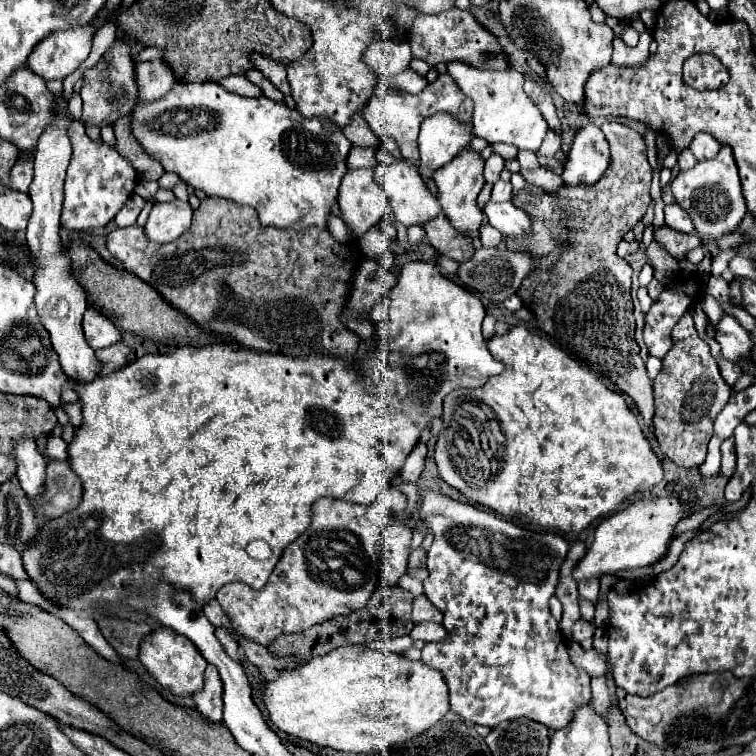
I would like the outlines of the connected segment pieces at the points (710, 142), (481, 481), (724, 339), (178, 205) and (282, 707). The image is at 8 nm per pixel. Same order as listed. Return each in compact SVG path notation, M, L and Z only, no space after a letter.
M698 134L692 144L690 144L692 154L696 156L696 160L710 160L718 154L720 144L710 136L710 134Z
M516 326L512 330L508 330L502 336L494 336L488 340L488 350L490 354L504 362L506 370L500 376L494 376L488 380L486 386L476 388L476 390L468 390L468 388L460 388L454 390L446 396L444 400L444 428L438 436L438 444L436 444L436 466L440 476L444 478L444 482L452 488L456 488L466 500L480 504L484 508L490 508L502 516L508 518L518 518L518 516L528 516L530 520L534 520L538 526L548 528L548 530L560 530L560 532L582 532L584 528L588 528L590 522L594 522L596 518L608 516L616 510L616 506L620 506L626 498L630 498L636 492L648 490L650 486L658 484L664 478L664 470L660 466L658 456L652 452L636 416L630 412L626 400L622 394L610 390L604 382L590 370L584 370L574 358L570 358L564 350L552 346L546 338L530 334L524 326Z
M724 314L724 318L718 324L716 332L716 342L722 348L722 356L728 362L738 362L738 360L752 360L752 346L754 340L750 334L738 324L736 318Z
M174 200L168 204L156 202L144 224L144 232L150 240L158 244L168 244L178 240L192 222L192 208L188 202Z
M360 644L342 646L324 656L316 656L312 662L302 662L296 668L280 670L280 676L276 680L268 680L262 692L262 700L272 724L284 734L292 734L332 750L356 754L380 752L392 744L406 742L438 724L450 710L448 686L438 670L420 664L420 660L412 662L400 654L368 650Z

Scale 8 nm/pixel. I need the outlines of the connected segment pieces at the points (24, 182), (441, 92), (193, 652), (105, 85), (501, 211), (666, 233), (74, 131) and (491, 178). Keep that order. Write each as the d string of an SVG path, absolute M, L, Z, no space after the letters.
M24 152L20 154L20 160L14 164L12 168L12 188L18 190L18 192L28 192L28 186L34 178L34 170L32 170L32 164L34 164L34 154L32 152Z
M440 74L436 82L428 84L420 94L410 94L410 92L400 92L396 88L390 88L384 78L378 80L378 86L374 90L374 96L370 98L370 102L366 104L362 118L364 122L370 126L370 130L382 138L382 136L390 136L402 156L406 158L418 158L418 130L424 118L436 114L436 112L446 112L452 114L460 120L472 120L472 100L468 100L468 96L464 96L464 92L460 92L460 88L454 84L454 80L448 74Z
M156 628L150 632L142 642L140 642L140 662L146 666L146 670L170 692L178 696L190 696L192 692L200 692L204 688L204 670L206 670L206 660L200 656L198 648L184 636L176 634L170 628Z
M116 40L114 46L102 56L102 60L86 70L84 74L84 86L80 92L84 106L82 106L82 116L80 122L86 124L94 124L98 128L102 128L104 124L114 126L114 122L122 116L128 116L128 112L132 110L132 106L136 104L138 92L136 92L136 74L134 74L134 62L130 56L130 48L126 42Z
M488 200L482 208L488 218L488 224L500 230L504 236L520 236L530 234L530 216L524 210L516 208L512 202L492 202Z
M660 226L654 228L654 240L676 260L684 260L686 254L700 246L700 238L696 234L684 234L684 232L676 232L668 226Z
M78 120L70 124L68 134L72 140L72 160L64 180L64 202L62 202L60 222L68 230L102 228L116 216L116 212L132 196L132 188L136 184L136 172L116 152L116 148L106 146L104 142L92 142Z
M492 154L486 162L484 162L484 180L488 182L496 182L500 178L500 172L504 168L504 158L498 154Z

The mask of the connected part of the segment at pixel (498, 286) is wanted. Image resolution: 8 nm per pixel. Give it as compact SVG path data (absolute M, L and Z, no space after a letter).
M482 246L474 252L472 258L468 258L466 262L460 264L456 276L462 284L480 292L484 298L502 302L504 298L512 296L518 290L522 278L532 270L532 266L534 266L534 258L524 254L524 252L512 252L506 246L496 246L496 248L484 248Z

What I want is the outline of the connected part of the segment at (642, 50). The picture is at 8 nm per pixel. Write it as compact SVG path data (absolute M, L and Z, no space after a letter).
M642 34L640 44L636 48L628 48L620 38L616 38L612 62L618 66L642 66L650 56L650 50L648 50L650 42L652 42L652 38L648 38L648 34Z

